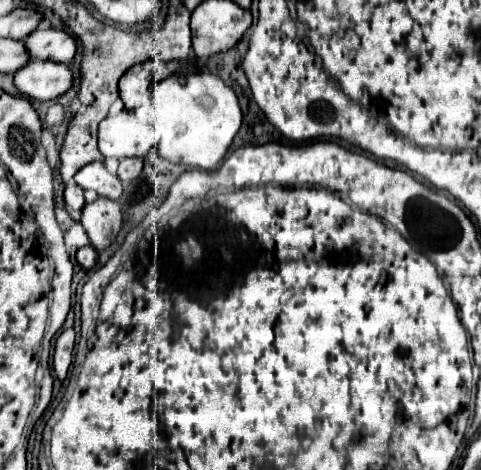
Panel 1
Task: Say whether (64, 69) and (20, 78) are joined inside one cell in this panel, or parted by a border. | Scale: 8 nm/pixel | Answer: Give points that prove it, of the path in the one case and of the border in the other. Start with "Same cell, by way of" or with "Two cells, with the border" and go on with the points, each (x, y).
Same cell, by way of (42, 73)

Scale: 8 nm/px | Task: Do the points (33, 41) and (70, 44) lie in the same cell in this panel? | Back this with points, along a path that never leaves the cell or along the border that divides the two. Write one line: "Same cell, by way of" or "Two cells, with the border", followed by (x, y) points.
Same cell, by way of (54, 37), (64, 49)

